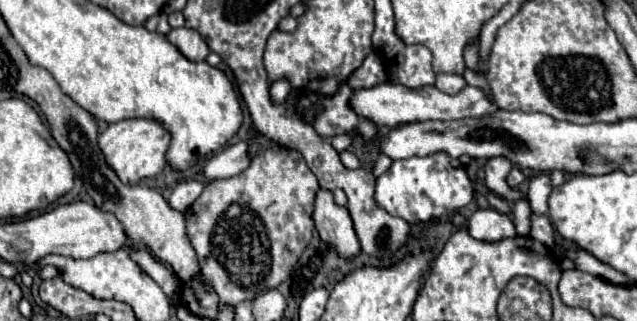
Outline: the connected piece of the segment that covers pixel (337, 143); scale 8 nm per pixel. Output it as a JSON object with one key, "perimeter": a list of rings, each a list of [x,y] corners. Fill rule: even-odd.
{"perimeter":[[[346,133],[346,135],[336,135],[336,137],[332,137],[332,147],[338,151],[338,153],[342,153],[344,149],[348,149],[350,145],[352,145],[352,141],[354,141],[354,137],[356,137],[356,133]]]}

